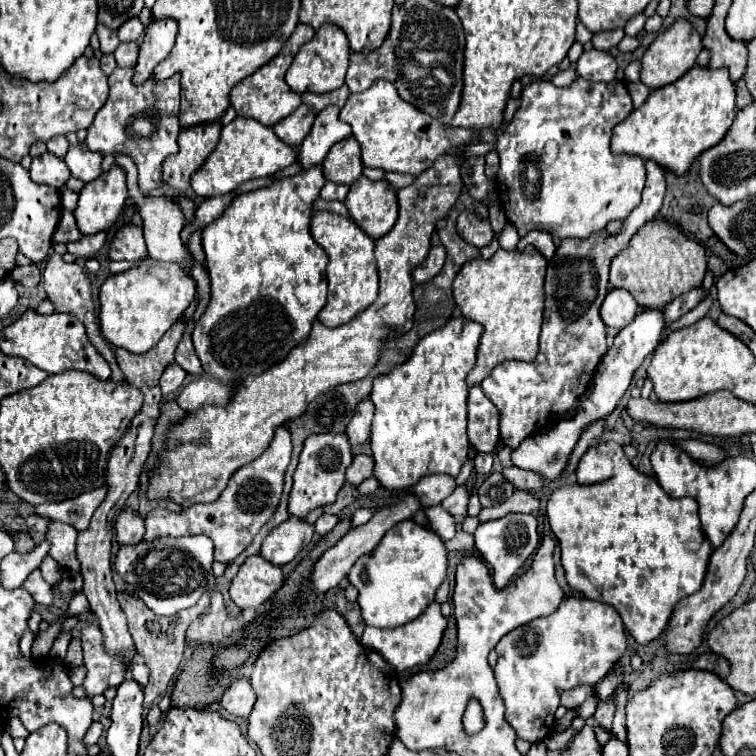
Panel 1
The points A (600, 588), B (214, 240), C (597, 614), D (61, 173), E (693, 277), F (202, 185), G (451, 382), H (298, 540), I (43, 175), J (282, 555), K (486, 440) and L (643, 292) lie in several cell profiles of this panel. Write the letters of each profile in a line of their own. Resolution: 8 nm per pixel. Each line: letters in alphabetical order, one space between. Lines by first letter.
A
B
C
D I
E L
F
G
H J
K

